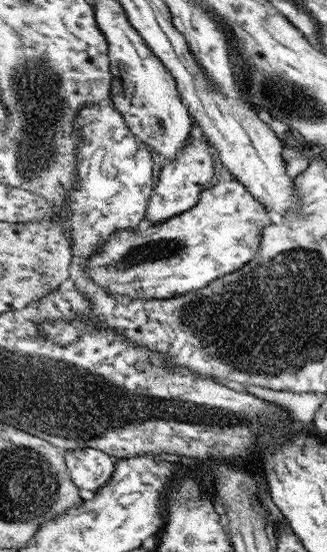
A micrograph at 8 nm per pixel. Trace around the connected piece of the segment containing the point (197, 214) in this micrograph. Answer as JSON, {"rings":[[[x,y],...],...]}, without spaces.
{"rings":[[[235,177],[229,181],[219,180],[202,193],[201,201],[184,214],[170,218],[169,221],[152,225],[144,224],[138,228],[118,231],[111,241],[104,243],[89,260],[89,273],[92,278],[107,288],[112,294],[127,294],[132,298],[154,300],[155,298],[174,298],[198,289],[205,289],[217,278],[241,269],[255,257],[261,244],[261,232],[270,223],[270,217],[262,202]]]}

